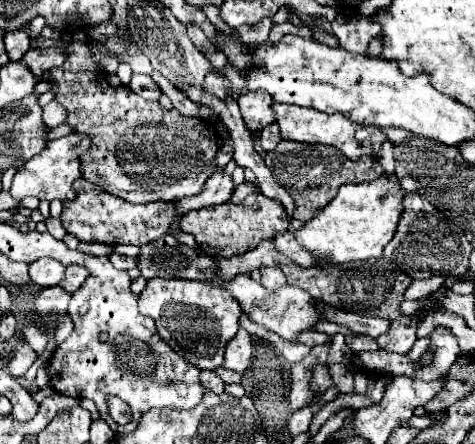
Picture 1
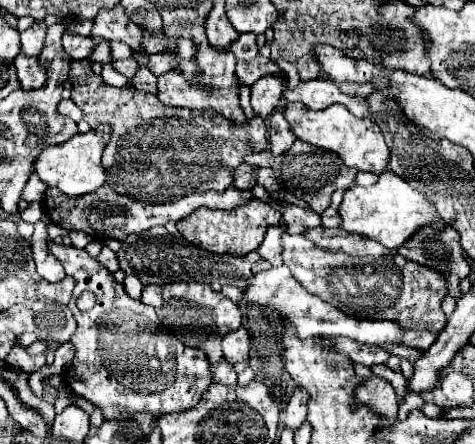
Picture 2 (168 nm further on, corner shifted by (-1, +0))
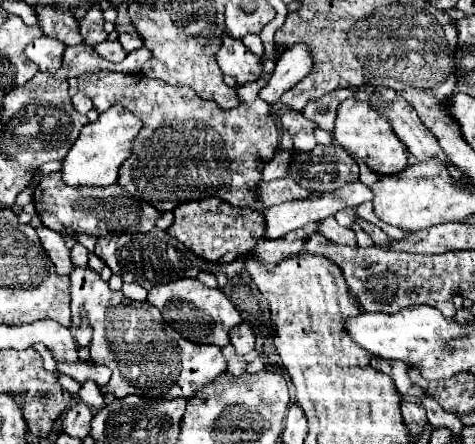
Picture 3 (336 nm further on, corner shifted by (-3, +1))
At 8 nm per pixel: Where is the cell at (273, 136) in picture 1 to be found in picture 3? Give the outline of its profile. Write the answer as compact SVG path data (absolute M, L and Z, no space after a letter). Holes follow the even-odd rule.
M285 111L281 117L281 127L283 131L289 131L293 137L293 147L299 151L311 151L317 141L313 137L313 127L315 123L311 123L309 119L305 119L299 111Z

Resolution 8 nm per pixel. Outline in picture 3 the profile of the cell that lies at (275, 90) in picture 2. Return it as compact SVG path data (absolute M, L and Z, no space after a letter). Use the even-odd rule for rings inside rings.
M293 45L281 53L275 63L275 71L267 85L259 91L259 97L269 105L275 105L279 97L297 85L311 71L311 55L305 45Z

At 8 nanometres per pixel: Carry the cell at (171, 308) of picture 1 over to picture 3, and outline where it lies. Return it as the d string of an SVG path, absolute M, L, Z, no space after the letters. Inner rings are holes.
M179 279L165 285L155 285L149 291L147 301L161 311L167 325L171 325L181 337L189 341L205 343L209 339L211 343L225 345L229 331L241 323L239 311L225 297L225 293L221 289L205 287L199 279Z

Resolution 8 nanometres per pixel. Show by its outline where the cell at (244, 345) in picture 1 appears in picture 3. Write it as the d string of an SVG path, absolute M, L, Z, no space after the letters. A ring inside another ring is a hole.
M241 323L235 329L231 329L229 337L237 355L247 355L255 347L255 335L247 323Z

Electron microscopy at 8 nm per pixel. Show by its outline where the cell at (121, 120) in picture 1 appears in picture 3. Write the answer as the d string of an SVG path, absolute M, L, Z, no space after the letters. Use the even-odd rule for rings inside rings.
M99 71L91 75L79 75L77 79L79 79L79 91L93 101L97 113L107 111L111 105L123 105L143 121L143 129L139 131L139 137L135 137L135 145L131 147L131 157L123 163L123 167L119 167L117 183L125 191L155 205L161 211L173 211L183 201L203 199L211 195L231 203L233 207L249 207L251 203L251 209L265 211L265 207L255 201L255 185L261 181L263 163L275 155L279 143L277 143L277 125L275 119L271 117L269 105L259 97L263 79L245 85L245 91L239 93L241 105L229 111L219 109L213 101L197 97L187 87L175 89L147 75L143 77L141 73L125 75L125 73Z

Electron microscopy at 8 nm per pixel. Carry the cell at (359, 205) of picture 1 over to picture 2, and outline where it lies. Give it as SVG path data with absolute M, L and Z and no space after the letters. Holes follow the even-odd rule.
M389 170L383 172L377 184L373 186L351 188L345 194L339 214L343 218L343 228L347 232L357 232L365 238L373 238L387 248L397 248L405 244L423 226L433 226L437 230L443 230L447 226L447 222L443 222L433 202L429 202L421 192L413 190L409 182L405 182L395 172Z

